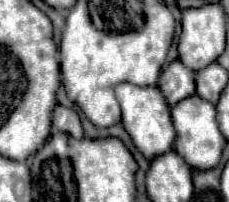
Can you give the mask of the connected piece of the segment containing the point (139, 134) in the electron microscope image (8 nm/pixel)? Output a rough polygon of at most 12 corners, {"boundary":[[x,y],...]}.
{"boundary":[[119,83],[115,97],[133,145],[151,161],[173,147],[157,85]]}

